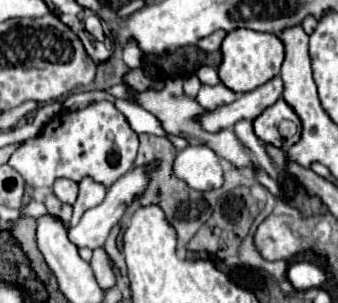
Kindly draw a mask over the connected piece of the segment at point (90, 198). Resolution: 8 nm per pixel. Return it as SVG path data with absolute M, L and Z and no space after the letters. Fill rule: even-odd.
M83 179L83 181L79 183L77 201L73 203L71 225L77 225L77 223L79 223L79 217L81 217L87 209L99 205L99 203L103 201L103 197L105 197L105 187L103 187L103 185L95 183L95 181L91 181L91 179Z

